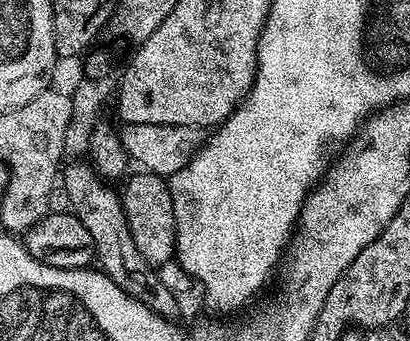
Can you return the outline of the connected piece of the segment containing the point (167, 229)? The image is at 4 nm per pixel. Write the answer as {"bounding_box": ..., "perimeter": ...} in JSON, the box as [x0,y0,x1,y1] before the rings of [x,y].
{"bounding_box":[120,171,178,267],"perimeter":[[[145,171],[134,172],[125,178],[126,187],[120,191],[122,210],[126,212],[128,231],[132,231],[132,239],[136,242],[140,255],[144,255],[148,264],[161,267],[175,260],[178,247],[178,224],[174,218],[170,186],[167,178]]]}

